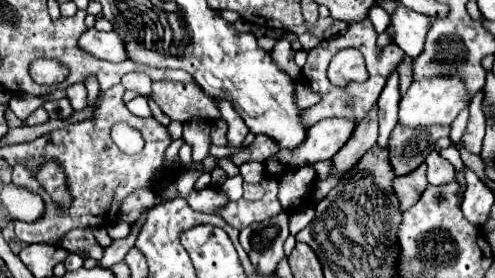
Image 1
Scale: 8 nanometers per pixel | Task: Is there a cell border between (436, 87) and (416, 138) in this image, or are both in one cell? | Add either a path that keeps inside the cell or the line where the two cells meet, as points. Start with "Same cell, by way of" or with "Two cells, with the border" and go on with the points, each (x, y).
Two cells, with the border (397, 124), (412, 129), (428, 128), (429, 126), (449, 126)

